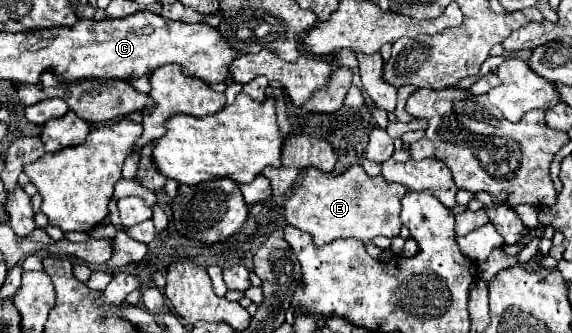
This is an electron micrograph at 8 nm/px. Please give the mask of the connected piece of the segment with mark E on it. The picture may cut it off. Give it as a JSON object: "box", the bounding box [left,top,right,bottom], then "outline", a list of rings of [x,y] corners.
{"box":[284,165,408,247],"outline":[[[360,165],[348,167],[342,175],[328,175],[320,169],[308,167],[300,173],[298,185],[284,203],[286,223],[308,233],[316,247],[332,243],[336,239],[360,239],[370,241],[378,235],[388,239],[398,237],[400,221],[400,199],[408,189],[398,183],[388,183],[382,175],[370,177]]]}

